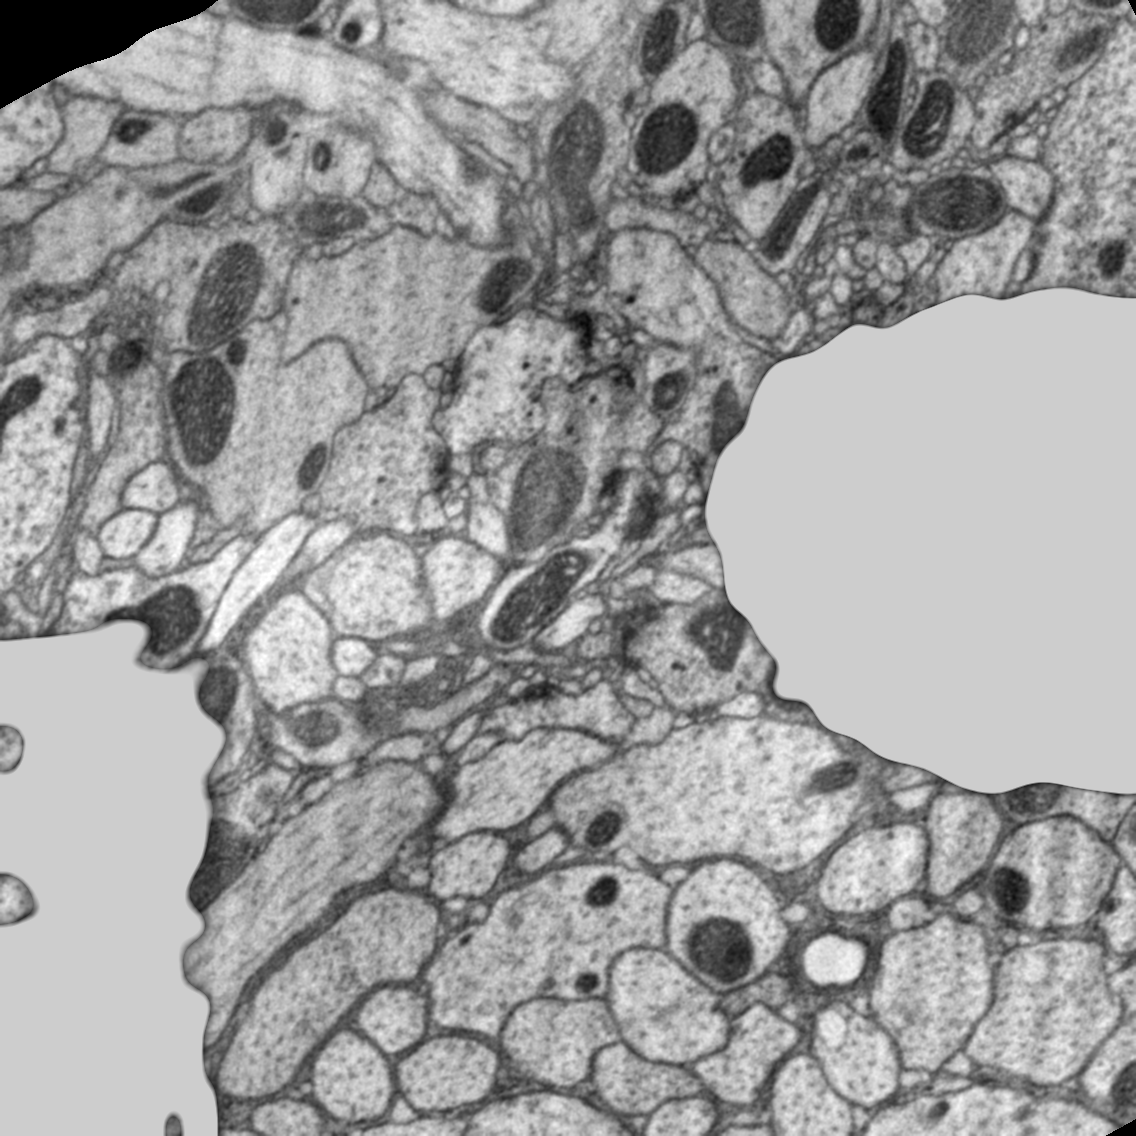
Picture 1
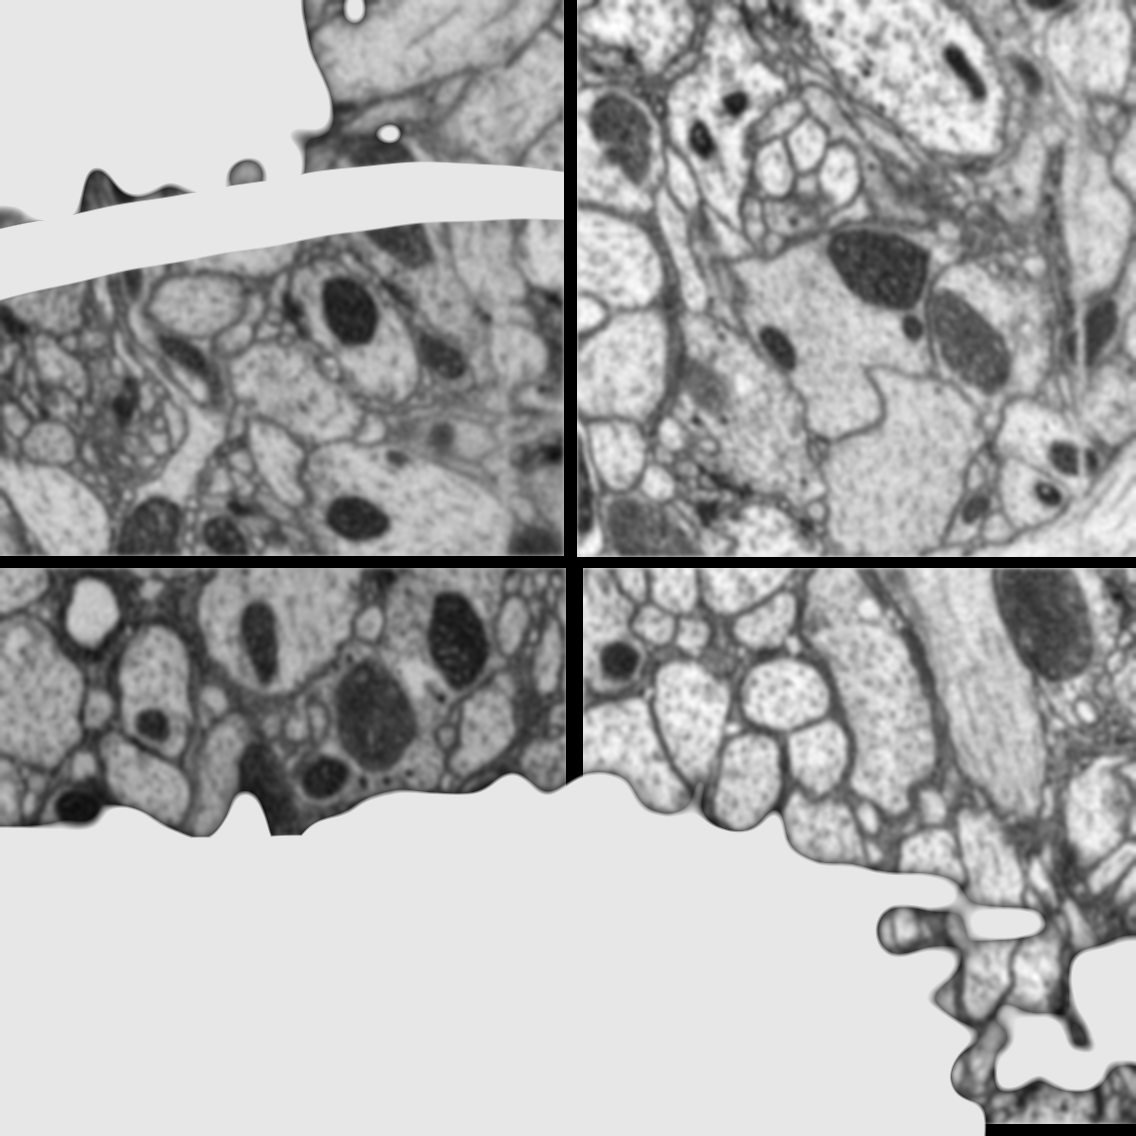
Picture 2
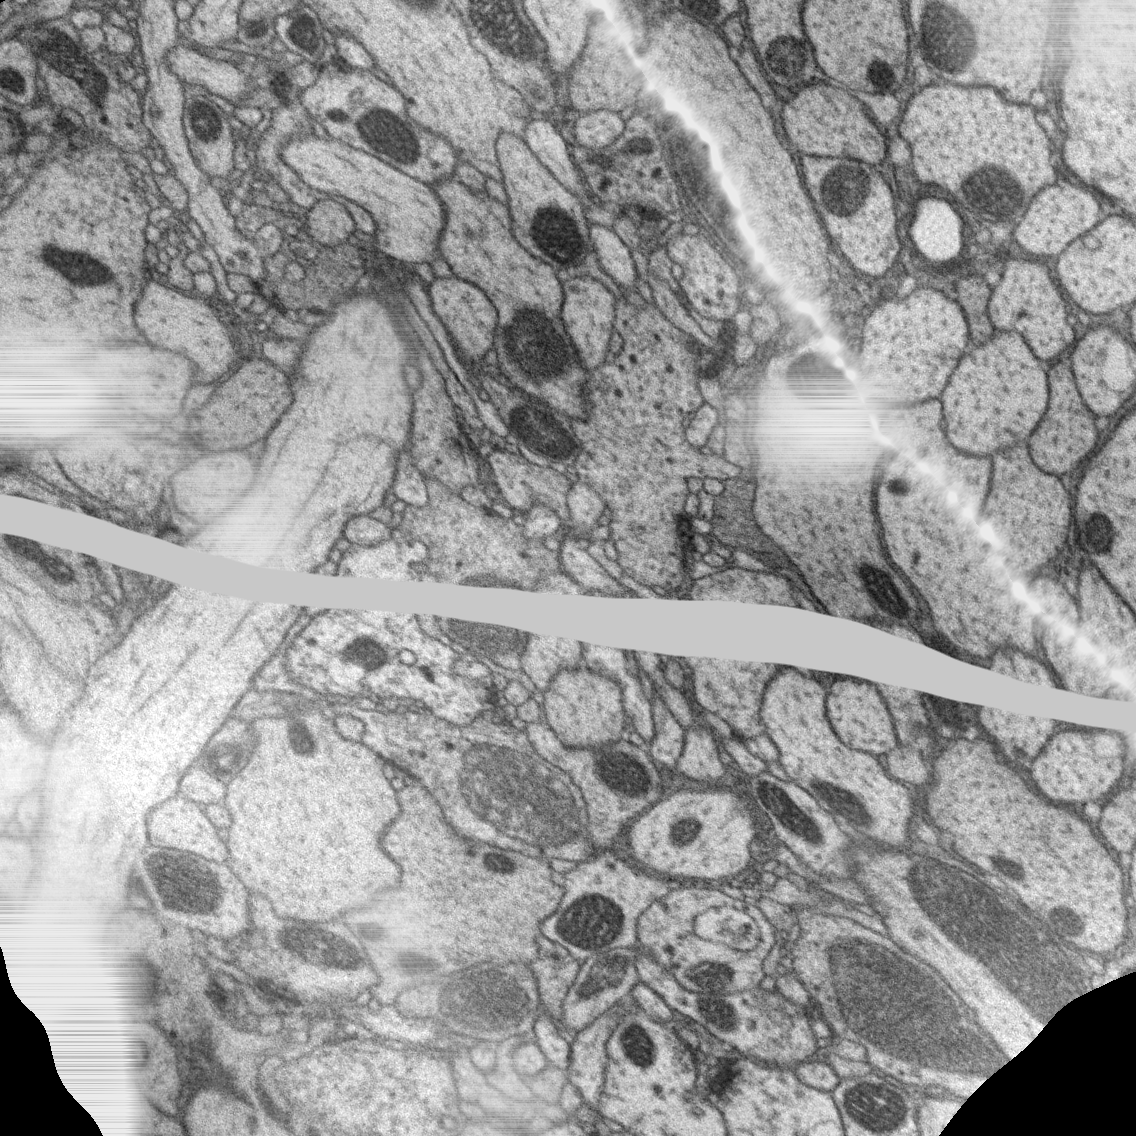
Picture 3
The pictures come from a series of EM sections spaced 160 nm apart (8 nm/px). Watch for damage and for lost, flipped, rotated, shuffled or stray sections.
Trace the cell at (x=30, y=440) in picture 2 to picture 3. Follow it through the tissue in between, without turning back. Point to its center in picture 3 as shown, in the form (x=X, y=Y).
(x=329, y=223)

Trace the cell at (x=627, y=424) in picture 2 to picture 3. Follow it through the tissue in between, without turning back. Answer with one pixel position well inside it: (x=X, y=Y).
(x=553, y=642)

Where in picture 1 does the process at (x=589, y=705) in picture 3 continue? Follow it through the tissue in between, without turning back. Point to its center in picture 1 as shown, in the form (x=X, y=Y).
(x=373, y=587)

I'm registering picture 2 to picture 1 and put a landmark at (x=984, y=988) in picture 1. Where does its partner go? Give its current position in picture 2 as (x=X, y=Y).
(x=2, y=730)

